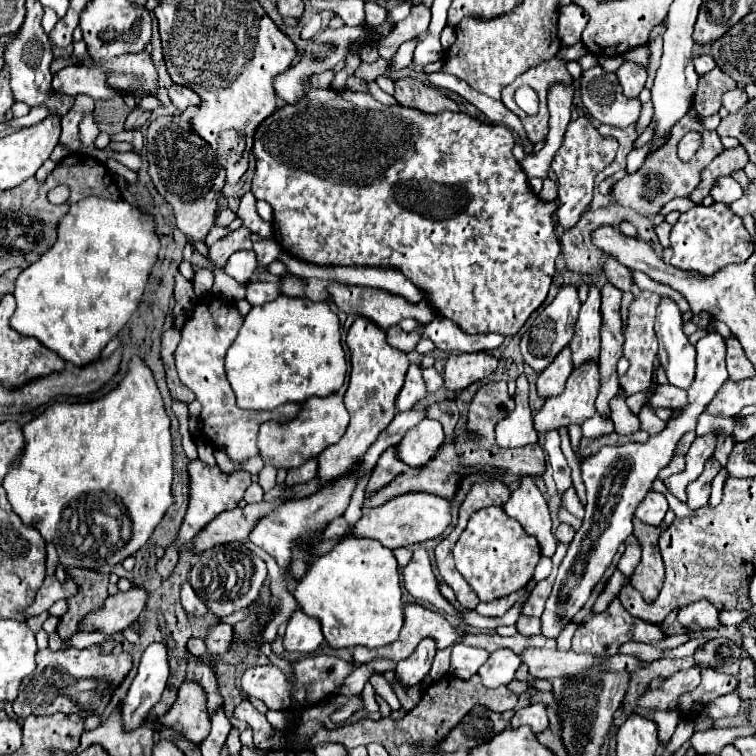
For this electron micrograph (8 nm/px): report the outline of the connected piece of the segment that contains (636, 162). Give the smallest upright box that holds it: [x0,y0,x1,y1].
[627,140,657,172]

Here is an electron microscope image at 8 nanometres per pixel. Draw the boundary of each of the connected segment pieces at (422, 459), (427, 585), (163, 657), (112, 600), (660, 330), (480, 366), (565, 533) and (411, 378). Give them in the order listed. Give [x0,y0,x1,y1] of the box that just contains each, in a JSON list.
[[397,418,445,468],[403,548,455,614],[121,644,169,732],[81,588,147,634],[655,298,695,390],[443,352,497,392],[555,524,575,544],[395,366,427,412]]

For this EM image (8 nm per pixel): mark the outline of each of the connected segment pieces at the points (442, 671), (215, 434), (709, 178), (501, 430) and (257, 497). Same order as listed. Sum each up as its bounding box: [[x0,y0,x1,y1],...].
[[429,646,453,681],[175,296,299,460],[687,148,747,204],[495,376,539,448],[243,478,263,504]]

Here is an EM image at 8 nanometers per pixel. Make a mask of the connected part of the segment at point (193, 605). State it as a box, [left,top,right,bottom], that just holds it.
[181,580,207,616]

